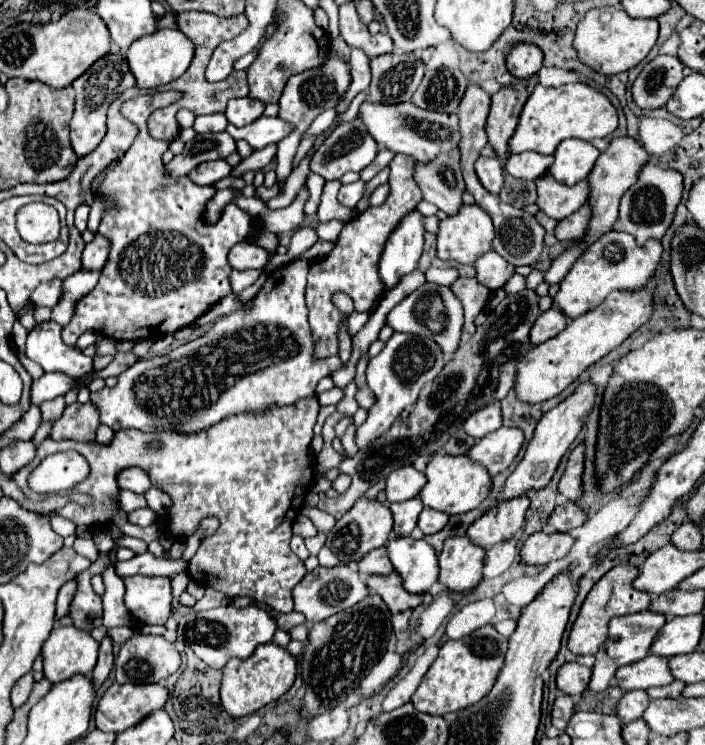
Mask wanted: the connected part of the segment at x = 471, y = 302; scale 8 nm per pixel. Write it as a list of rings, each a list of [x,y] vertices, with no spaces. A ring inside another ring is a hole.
[[[457,278],[451,286],[455,296],[461,300],[465,308],[465,332],[473,334],[475,332],[475,318],[477,314],[485,308],[489,290],[483,288],[475,278]]]

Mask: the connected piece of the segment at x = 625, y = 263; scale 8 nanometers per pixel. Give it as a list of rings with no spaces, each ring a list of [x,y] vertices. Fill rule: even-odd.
[[[609,232],[603,234],[597,242],[593,242],[581,258],[573,264],[569,274],[561,280],[561,288],[555,296],[557,308],[567,316],[567,318],[579,318],[581,314],[597,308],[603,304],[603,300],[613,292],[613,290],[627,290],[627,292],[637,292],[647,286],[651,276],[655,274],[661,258],[661,242],[659,240],[647,240],[647,244],[637,246],[633,236],[621,234],[621,232]]]

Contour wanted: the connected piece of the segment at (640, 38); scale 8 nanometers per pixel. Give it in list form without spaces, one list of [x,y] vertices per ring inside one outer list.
[[[603,6],[603,8],[589,10],[585,14],[585,18],[579,22],[573,44],[579,52],[581,62],[585,62],[587,66],[599,64],[601,72],[605,76],[611,76],[637,66],[655,46],[657,30],[659,30],[659,24],[655,18],[631,18],[623,8]]]

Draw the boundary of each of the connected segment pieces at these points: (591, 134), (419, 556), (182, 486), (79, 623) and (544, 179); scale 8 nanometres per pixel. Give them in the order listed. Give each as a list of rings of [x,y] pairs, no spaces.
[[[581,82],[563,84],[559,88],[545,88],[537,84],[533,94],[523,106],[515,134],[509,138],[509,154],[525,150],[533,150],[537,154],[553,154],[555,146],[565,138],[581,138],[581,140],[605,138],[615,128],[617,128],[617,110],[599,90]]]
[[[391,534],[387,552],[395,572],[403,578],[403,586],[413,594],[427,594],[439,574],[437,554],[433,546],[411,536]]]
[[[299,400],[299,404],[275,408],[275,412],[267,412],[267,416],[233,416],[231,420],[221,420],[195,436],[121,430],[107,446],[99,442],[57,442],[47,438],[37,448],[37,458],[15,472],[11,480],[29,502],[43,500],[43,496],[27,490],[27,472],[49,454],[77,450],[87,458],[91,472],[73,490],[93,496],[93,506],[81,508],[79,504],[69,502],[67,506],[53,510],[53,514],[71,520],[75,526],[103,530],[119,510],[117,474],[137,466],[151,476],[153,486],[163,488],[173,498],[169,524],[165,526],[169,536],[191,536],[205,516],[217,516],[221,520],[219,530],[201,542],[197,554],[189,562],[187,572],[197,584],[211,586],[227,598],[253,596],[277,612],[293,612],[291,590],[303,580],[307,570],[291,552],[289,540],[293,536],[291,526],[301,512],[305,494],[313,482],[309,444],[317,412],[317,400]]]
[[[101,553],[97,561],[77,576],[79,588],[77,588],[77,594],[69,606],[69,616],[73,620],[73,626],[83,632],[91,632],[93,628],[101,626],[103,604],[101,604],[101,596],[93,592],[90,580],[94,575],[101,574],[106,567],[111,565],[109,553]]]
[[[545,174],[535,180],[537,184],[537,206],[551,218],[563,220],[577,212],[583,202],[589,198],[589,180],[581,180],[575,186],[563,186],[555,182],[551,174]]]

